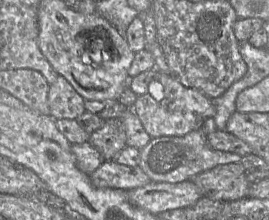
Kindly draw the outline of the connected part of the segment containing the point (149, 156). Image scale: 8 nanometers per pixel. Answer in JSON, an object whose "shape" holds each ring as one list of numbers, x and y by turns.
{"shape":[[201,130,192,131,181,137,159,137,151,141,140,151,139,167,152,182,179,183,193,179,196,175,217,166,238,163,242,157,238,154,218,151,208,144,208,136]]}

